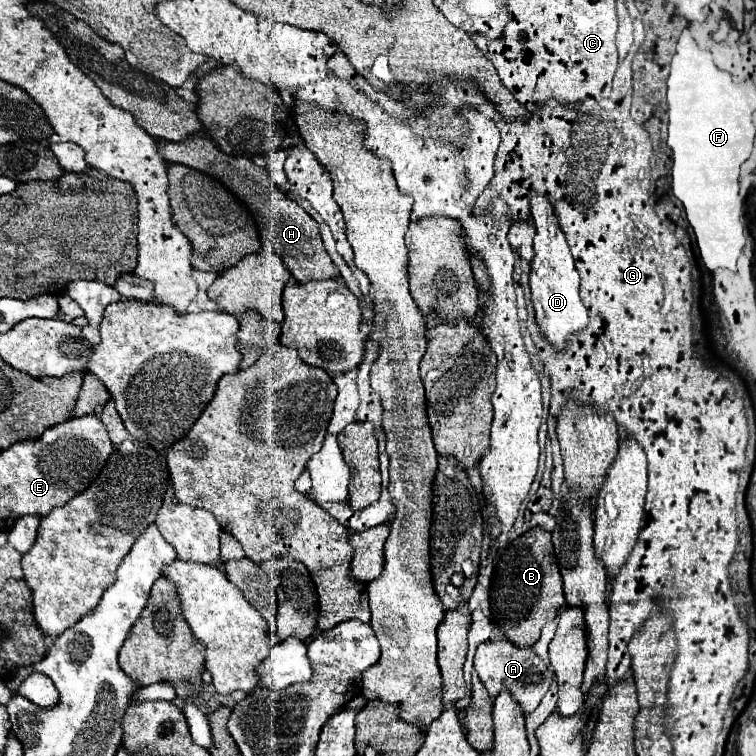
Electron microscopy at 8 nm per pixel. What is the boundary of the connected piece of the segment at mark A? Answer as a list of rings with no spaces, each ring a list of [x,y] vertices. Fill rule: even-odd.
[[[508,640],[482,642],[474,656],[474,668],[492,700],[500,694],[500,690],[510,690],[512,698],[518,702],[518,706],[522,706],[524,714],[530,714],[540,704],[552,682],[552,674],[548,672],[544,660],[540,660],[530,648],[518,648]]]

